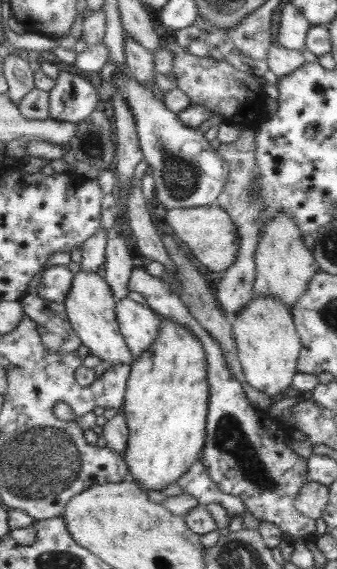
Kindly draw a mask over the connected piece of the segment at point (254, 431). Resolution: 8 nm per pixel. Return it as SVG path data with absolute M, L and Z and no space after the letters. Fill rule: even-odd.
M137 266L134 269L132 280L130 281L132 292L141 292L148 298L149 306L152 307L160 316L165 316L181 326L185 326L202 341L202 347L206 351L206 365L208 365L208 414L206 418L206 440L202 451L198 453L200 461L205 465L208 476L218 485L222 492L237 496L246 503L246 510L260 521L272 522L276 524L284 534L290 536L290 542L306 541L315 538L316 521L306 516L294 508L294 498L300 494L302 486L308 482L308 462L307 458L298 456L292 448L292 427L283 423L276 417L267 416L266 413L254 408L254 404L246 397L242 384L232 376L232 372L226 366L226 356L220 348L220 344L210 335L194 318L189 314L189 309L181 300L180 294L172 292L162 277L151 276L146 270L146 266Z

